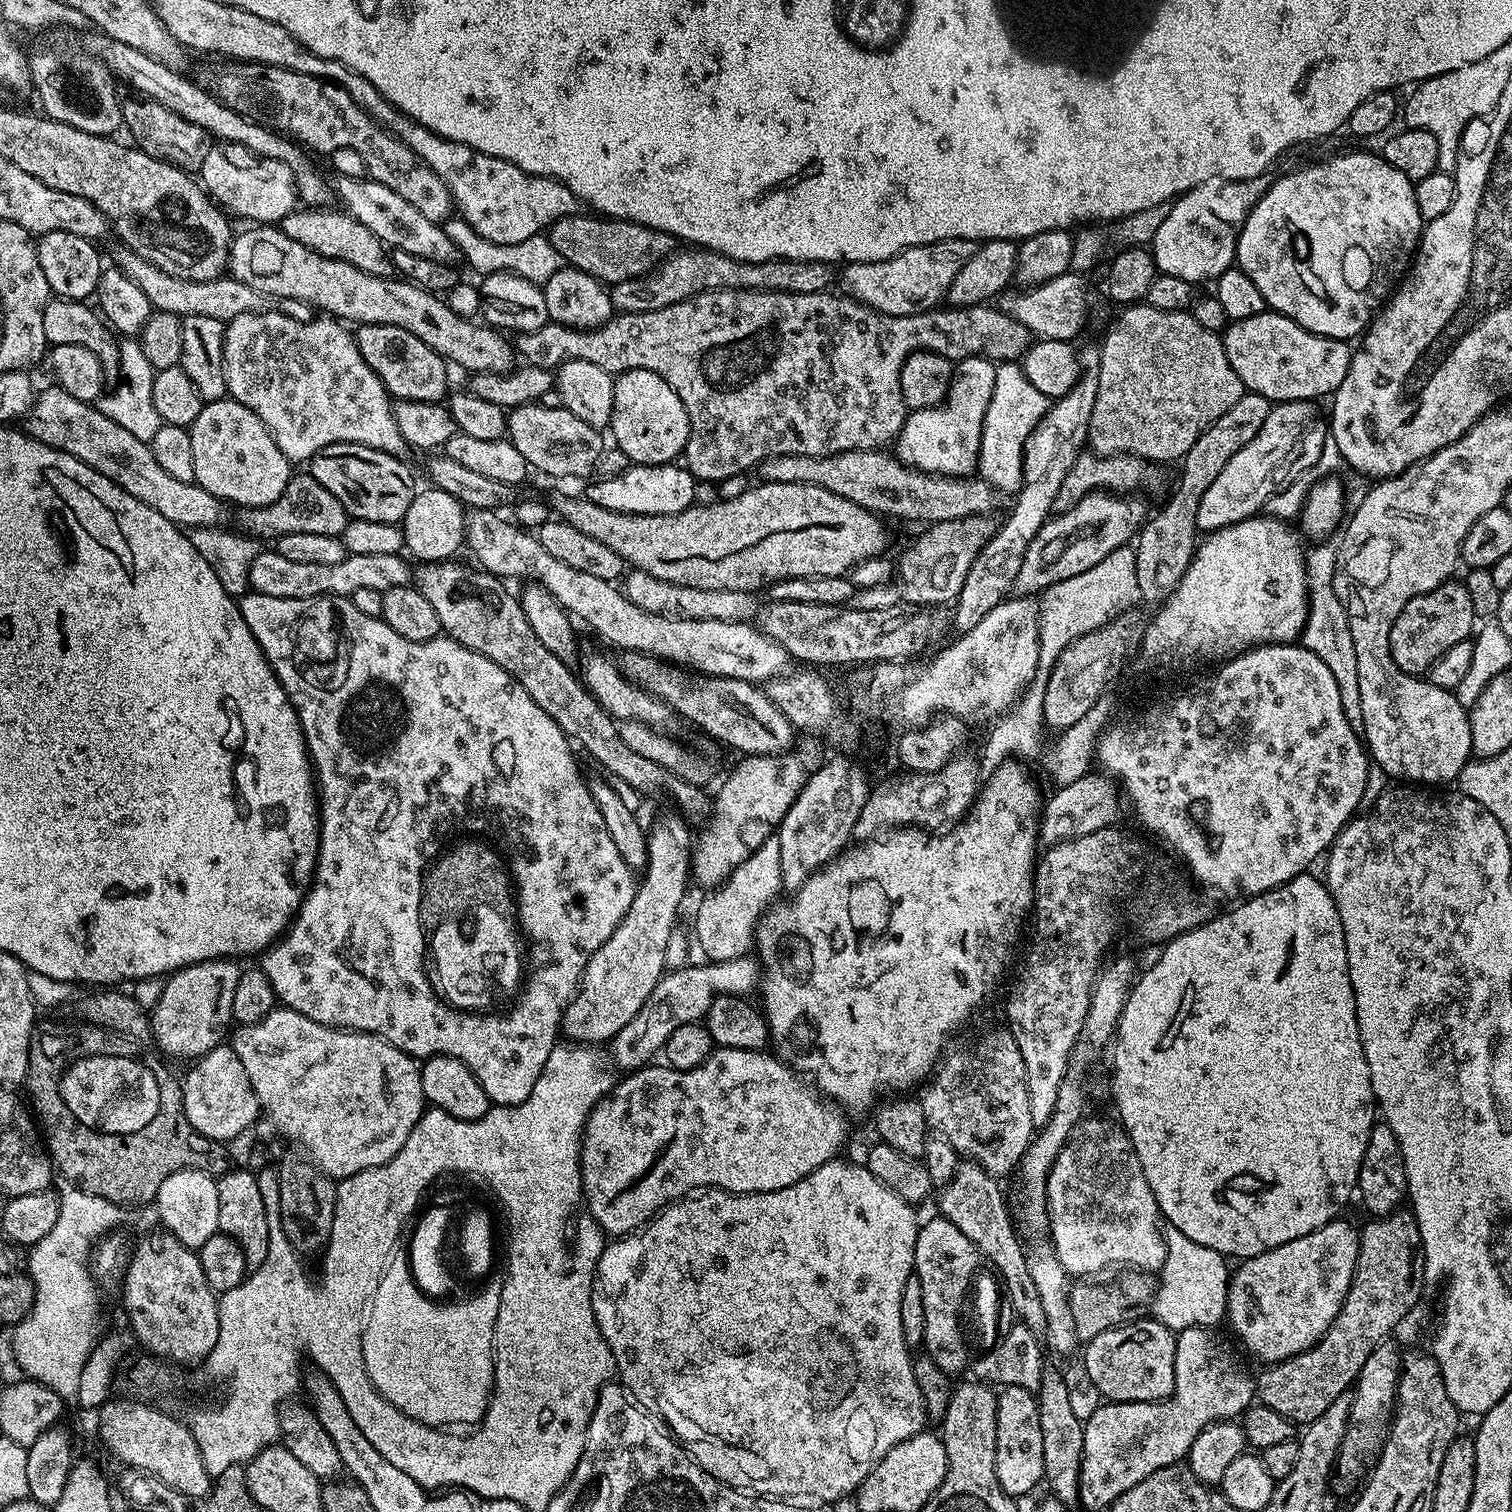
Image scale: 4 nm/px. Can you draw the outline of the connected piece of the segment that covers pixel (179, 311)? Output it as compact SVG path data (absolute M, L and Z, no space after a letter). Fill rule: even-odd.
M116 242L113 243L111 263L146 298L152 303L153 309L158 312L169 312L181 318L185 316L201 316L202 318L218 318L225 322L238 318L238 314L255 312L261 307L262 297L250 286L238 282L236 277L231 274L220 276L216 280L187 280L178 278L174 274L166 274L166 270L158 270L154 262L146 262L134 250L130 250L126 245Z

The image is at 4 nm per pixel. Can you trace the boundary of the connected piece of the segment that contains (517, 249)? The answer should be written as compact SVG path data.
M459 216L449 217L442 226L446 230L446 236L458 246L463 261L467 261L480 276L506 271L543 286L553 277L554 273L564 266L564 261L558 254L557 248L554 247L551 239L544 234L532 235L525 242L516 244L498 244L482 238Z

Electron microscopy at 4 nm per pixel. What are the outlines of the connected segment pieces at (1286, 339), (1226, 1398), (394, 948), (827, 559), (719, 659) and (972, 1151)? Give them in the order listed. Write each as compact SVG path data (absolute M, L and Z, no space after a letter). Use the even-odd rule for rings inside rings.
M1266 310L1262 314L1254 314L1250 318L1242 318L1229 323L1222 333L1226 358L1230 358L1230 366L1234 366L1234 374L1244 383L1245 389L1265 396L1270 401L1311 400L1319 401L1319 396L1331 397L1342 386L1342 378L1350 370L1350 362L1354 351L1347 340L1335 340L1329 336L1319 336L1286 318L1280 312Z
M1190 1327L1176 1336L1174 1390L1165 1400L1150 1403L1101 1403L1085 1419L1083 1460L1080 1463L1079 1503L1090 1510L1109 1509L1131 1486L1150 1474L1183 1461L1194 1439L1208 1425L1239 1417L1256 1398L1253 1373L1242 1368L1235 1356L1211 1329Z
M249 591L248 596L239 597L238 603L240 605L240 613L242 618L246 618L246 626L250 626L250 630L254 634L254 638L258 642L258 646L262 646L264 657L270 662L270 666L276 671L276 676L280 680L280 684L286 690L289 700L296 708L296 713L300 719L300 728L304 731L304 742L308 746L308 755L311 759L314 769L315 779L318 781L318 811L320 814L320 850L316 862L316 874L309 887L308 895L305 896L304 901L300 904L300 910L296 913L290 927L277 939L276 943L271 945L263 953L262 971L266 974L266 978L270 982L272 991L276 993L277 1001L285 1008L292 1008L298 1014L302 1014L306 1018L310 1018L314 1022L324 1024L327 1028L338 1028L341 1030L351 1030L354 1032L367 1032L369 1036L378 1036L382 1040L388 1041L398 1050L402 1050L405 1054L413 1058L427 1058L430 1056L449 1056L450 1058L458 1058L465 1066L471 1070L478 1078L478 1082L482 1082L482 1086L486 1090L489 1101L496 1106L507 1106L510 1104L521 1104L526 1102L526 1098L530 1098L530 1090L534 1090L534 1082L538 1082L538 1074L542 1074L542 1066L546 1066L546 1058L550 1058L550 1050L555 1048L558 1043L558 1037L562 1032L562 1021L564 1018L564 1010L568 1003L572 1001L576 994L577 988L580 986L580 978L583 976L586 966L590 962L590 958L598 950L598 946L602 946L602 942L606 942L610 938L610 934L614 934L614 930L622 922L622 918L626 914L626 910L630 910L630 902L634 902L634 894L638 887L637 877L634 875L634 870L629 866L622 854L618 854L618 846L614 846L614 838L610 838L610 830L606 830L606 822L602 818L602 810L598 810L598 806L594 802L591 790L589 788L589 781L584 781L584 776L580 773L580 768L576 765L576 756L572 753L573 745L570 743L569 737L565 736L564 732L558 726L558 722L554 718L550 718L550 714L546 714L546 710L542 710L542 706L538 706L534 702L534 698L530 698L530 694L521 686L513 681L506 670L502 670L502 666L497 664L490 666L494 670L494 674L488 674L488 664L490 658L486 658L482 654L466 654L467 647L462 646L457 640L449 638L447 635L441 634L435 636L433 640L426 642L410 642L410 638L402 638L402 634L398 634L394 630L390 630L390 626L379 616L371 616L370 614L362 614L362 610L358 610L358 606L354 606L351 599L346 596L319 596L318 598L270 598L270 594L258 594L257 592ZM486 684L505 684L506 685L506 714L498 714L496 716L496 698L492 700L492 704L486 704ZM480 696L480 716L476 712L476 724L474 724L474 712L472 712L472 700ZM451 836L460 836L456 838L483 838L485 841L491 842L498 849L501 857L507 861L510 879L514 885L514 900L518 905L518 924L522 929L523 935L528 936L533 940L531 942L536 945L547 959L550 960L544 974L533 974L527 982L524 994L518 1002L518 1010L515 1015L510 1015L503 1020L494 1018L493 1016L484 1015L483 1011L479 1010L465 1010L463 1008L455 1008L448 1003L447 1000L438 995L437 989L434 987L433 981L430 979L429 973L424 973L424 964L426 968L426 928L420 922L420 899L423 896L424 878L426 869L441 855L442 849L449 843L447 842Z
M757 483L757 488L748 488L745 492L737 494L733 500L720 500L717 504L700 504L682 510L678 514L669 516L647 516L646 514L622 514L614 510L606 510L602 506L594 506L594 502L585 500L579 495L560 496L556 500L556 508L559 519L564 520L570 526L582 530L582 534L590 534L590 538L598 538L602 546L610 546L614 554L618 554L635 571L645 572L659 580L665 580L678 586L690 586L698 590L738 590L739 592L759 593L769 586L778 583L779 580L793 580L803 576L843 576L851 573L857 564L864 560L873 560L875 556L881 555L888 544L888 532L884 529L885 521L877 516L875 512L867 512L862 506L834 494L817 484L766 484Z
M476 510L467 517L466 544L476 551L475 563L483 571L501 578L528 576L524 578L550 590L565 612L579 623L581 620L589 624L602 639L609 640L619 650L659 656L661 660L705 676L725 676L757 686L775 679L790 664L788 651L751 623L680 620L676 616L655 616L634 606L613 581L594 578L594 574L582 574L582 570L558 562L558 558L553 558L531 531L512 522L507 524L495 511Z
M1001 1030L986 1033L972 1056L952 1056L946 1060L939 1065L931 1083L923 1089L924 1096L920 1100L928 1127L939 1139L950 1142L950 1146L954 1146L961 1157L973 1164L981 1164L991 1176L1004 1178L1011 1168L1013 1171L1019 1165L1034 1135L1030 1116L1030 1090L1022 1050L1018 1050L1018 1042L1014 1042L1011 1032Z

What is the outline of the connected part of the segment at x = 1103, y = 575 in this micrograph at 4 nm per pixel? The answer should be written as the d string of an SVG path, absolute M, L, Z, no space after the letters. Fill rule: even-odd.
M1131 545L1118 547L1112 550L1106 558L1102 558L1097 565L1084 570L1080 574L1074 575L1072 578L1066 578L1063 582L1055 583L1050 586L1044 593L1041 593L1039 605L1039 658L1036 661L1036 675L1034 679L1025 687L1021 696L1011 705L1011 708L1003 713L998 724L990 730L990 734L986 740L986 744L982 750L982 758L980 760L980 772L983 779L988 779L1003 765L1008 759L1011 759L1016 752L1024 758L1036 758L1040 754L1044 736L1043 730L1046 730L1044 718L1044 698L1045 688L1048 685L1048 678L1055 667L1057 660L1064 652L1065 648L1074 641L1083 639L1103 624L1107 624L1115 615L1119 615L1125 611L1129 611L1139 599L1142 593L1138 586L1137 574L1137 558L1135 549Z

